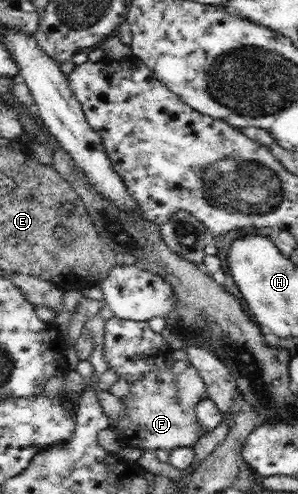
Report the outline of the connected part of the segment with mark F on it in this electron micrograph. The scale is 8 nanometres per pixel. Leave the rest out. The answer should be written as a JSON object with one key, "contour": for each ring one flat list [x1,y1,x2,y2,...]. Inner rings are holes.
{"contour":[[177,359,170,367,149,371,130,383,129,395,122,399,127,412,120,419,110,420,109,427,127,447,168,451,193,447,206,432,195,415,198,402,205,397,205,383,191,361]]}

